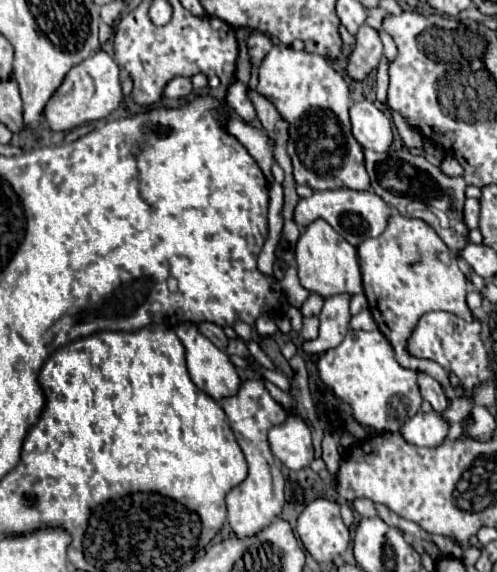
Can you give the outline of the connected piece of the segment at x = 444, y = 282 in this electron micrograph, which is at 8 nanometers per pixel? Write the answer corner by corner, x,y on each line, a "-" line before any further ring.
394,214
388,222
388,228
378,238
368,238
358,246
360,270
364,280
364,292
370,304
370,312
380,326
382,334
390,340
396,352
396,360
410,370
426,372
446,386
446,396
462,396
462,388
454,390
448,382
448,374
438,364
422,364
420,358
414,358
406,346
418,326
420,316
444,310
452,312
464,320
472,320
474,314
466,306
466,276
458,266
456,254
440,240
440,236
422,220
406,218

